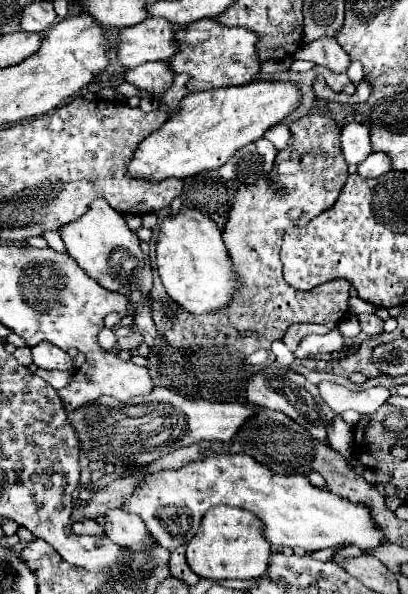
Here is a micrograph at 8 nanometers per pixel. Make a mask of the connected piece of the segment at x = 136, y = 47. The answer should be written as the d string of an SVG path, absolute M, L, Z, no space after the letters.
M147 18L141 24L129 26L119 32L117 56L125 68L135 68L145 62L169 60L177 46L173 46L173 34L179 26L165 22L165 18Z

